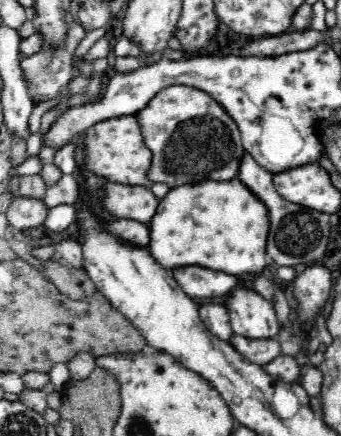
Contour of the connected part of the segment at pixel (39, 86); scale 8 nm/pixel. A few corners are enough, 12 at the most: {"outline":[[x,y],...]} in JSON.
{"outline":[[72,21],[66,49],[20,61],[33,106],[63,94],[86,32]]}

